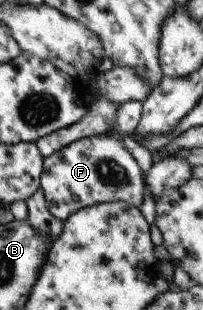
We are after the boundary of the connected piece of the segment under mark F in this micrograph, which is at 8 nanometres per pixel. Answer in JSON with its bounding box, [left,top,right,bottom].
[39,102,145,221]

